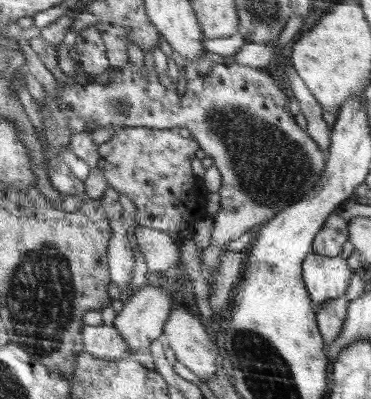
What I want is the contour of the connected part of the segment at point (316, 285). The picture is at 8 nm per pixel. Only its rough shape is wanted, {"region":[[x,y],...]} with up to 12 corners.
{"region":[[309,254],[303,282],[312,304],[347,292],[346,259]]}

